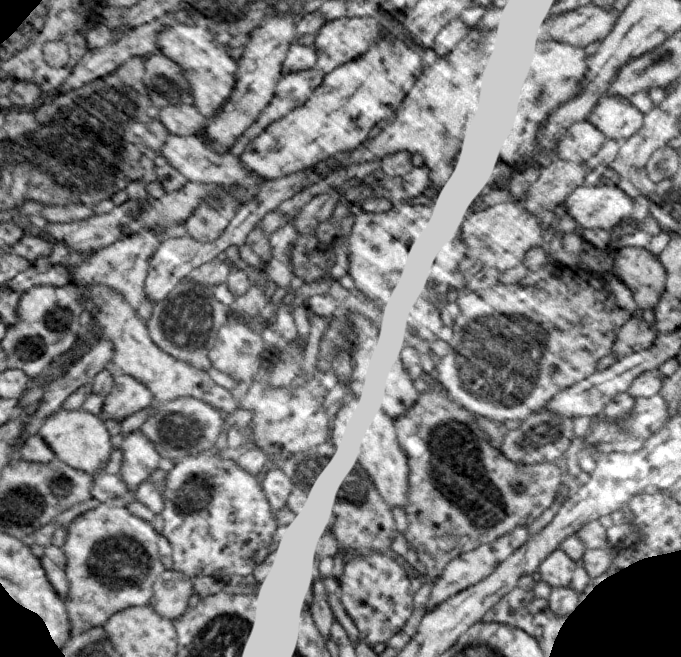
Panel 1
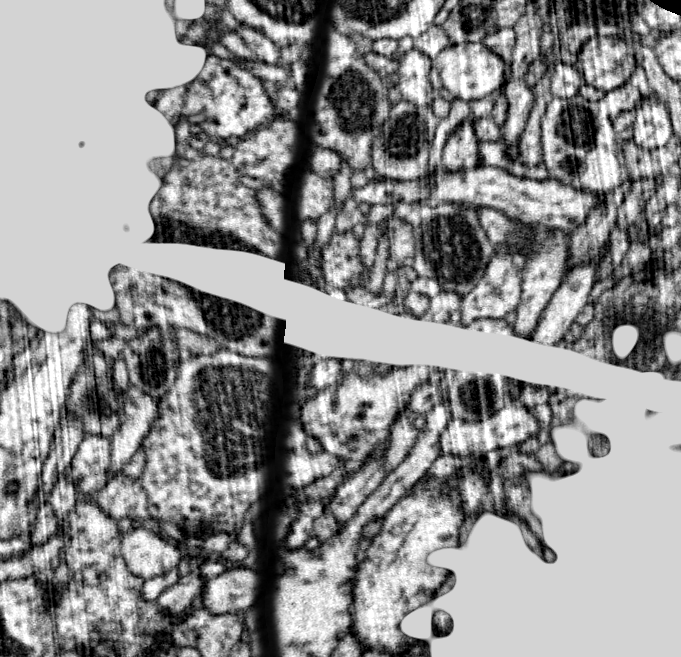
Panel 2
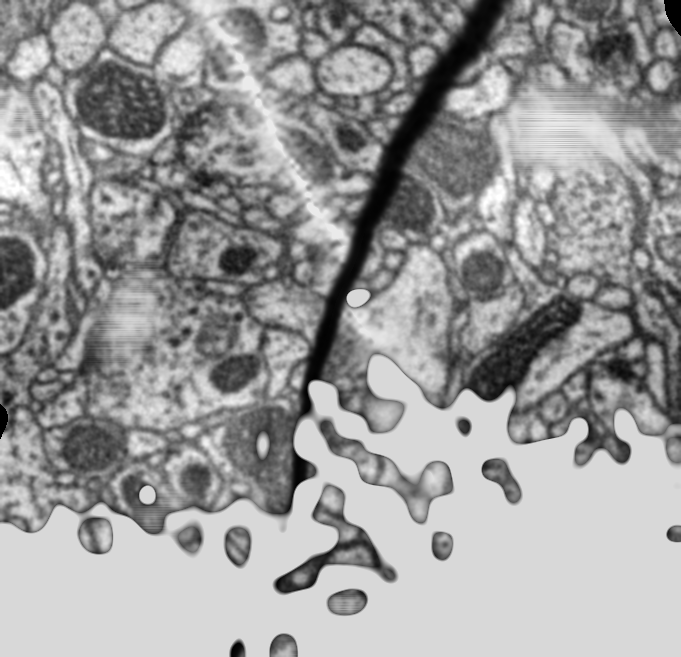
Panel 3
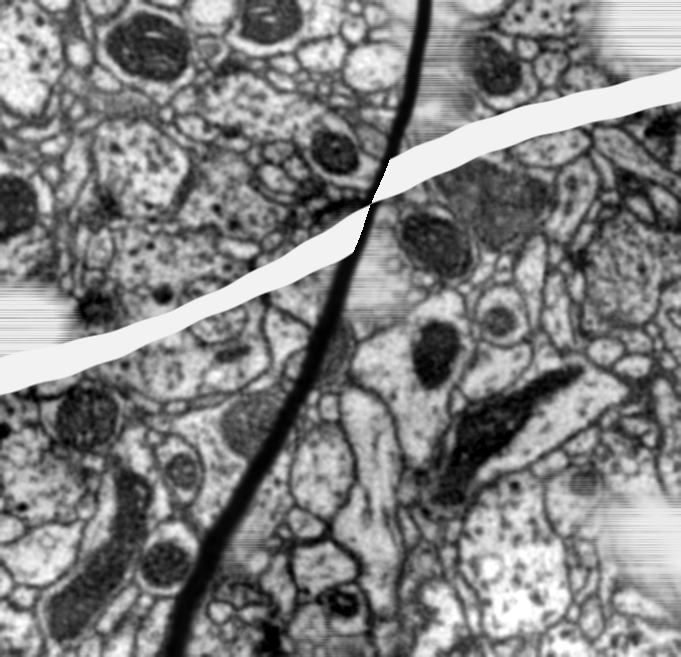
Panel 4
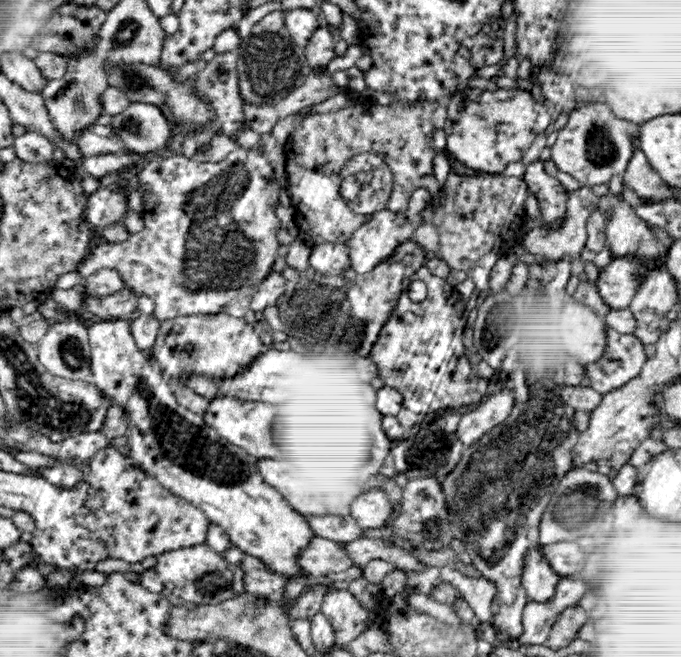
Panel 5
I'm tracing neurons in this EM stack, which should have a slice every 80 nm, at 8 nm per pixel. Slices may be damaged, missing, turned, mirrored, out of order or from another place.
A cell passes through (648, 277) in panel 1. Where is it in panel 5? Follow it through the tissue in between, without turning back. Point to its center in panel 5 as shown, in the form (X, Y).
(105, 208)

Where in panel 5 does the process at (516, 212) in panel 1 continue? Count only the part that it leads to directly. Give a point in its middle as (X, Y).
(215, 344)

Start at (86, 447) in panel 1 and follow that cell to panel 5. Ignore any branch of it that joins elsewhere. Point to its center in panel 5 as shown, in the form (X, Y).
(582, 336)

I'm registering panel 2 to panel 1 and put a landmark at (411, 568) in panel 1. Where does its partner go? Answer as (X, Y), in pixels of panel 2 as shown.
(202, 140)

